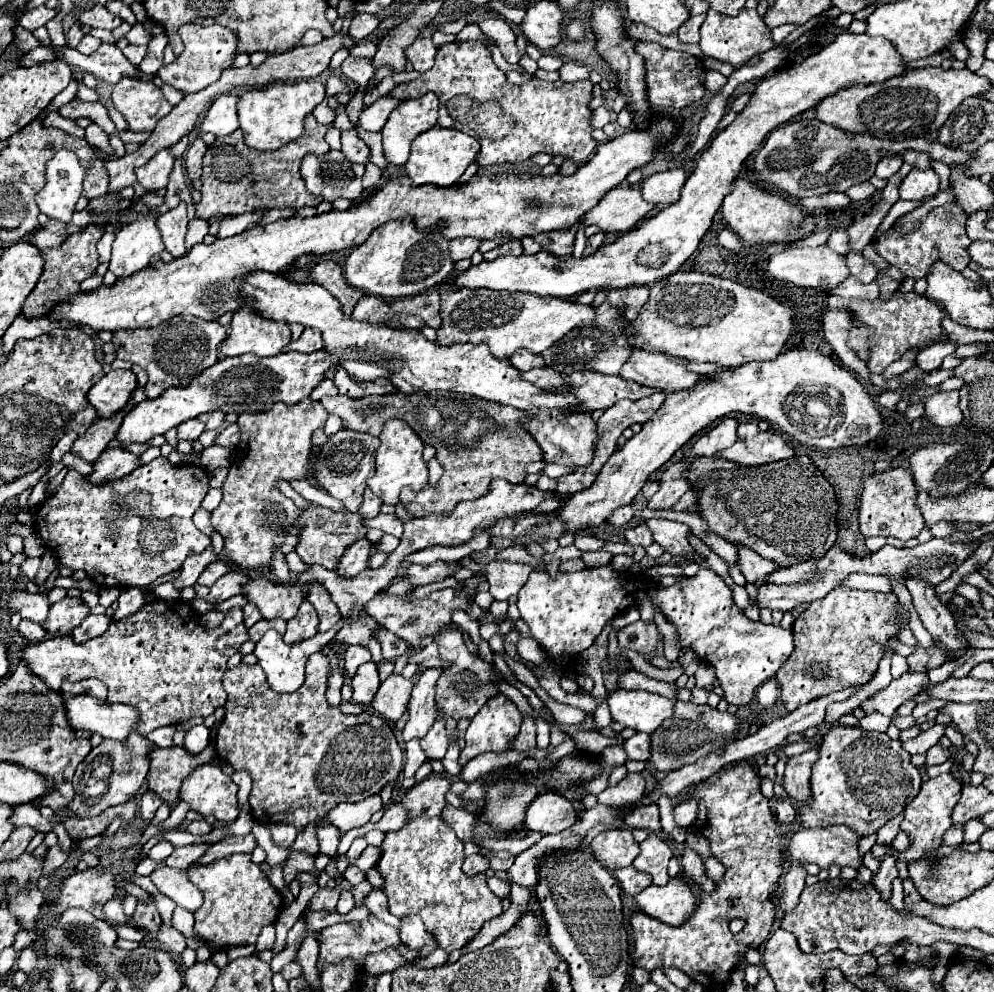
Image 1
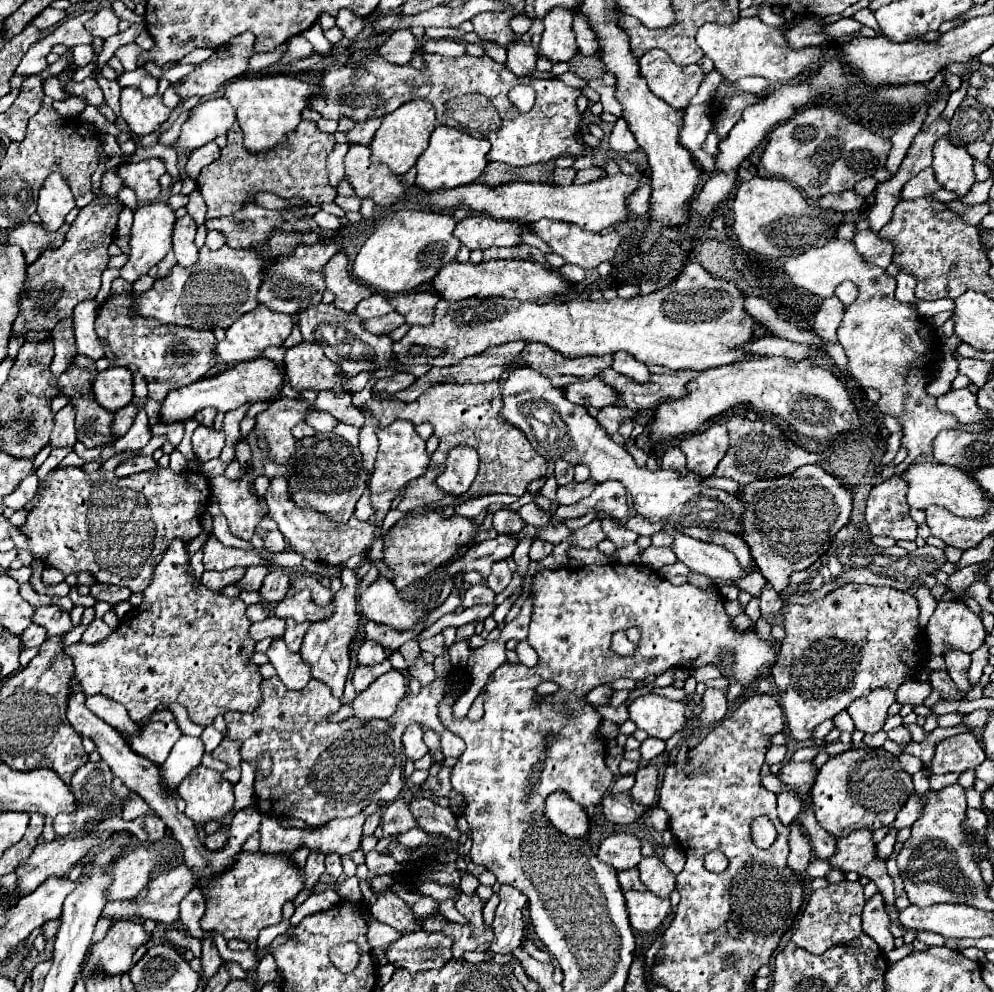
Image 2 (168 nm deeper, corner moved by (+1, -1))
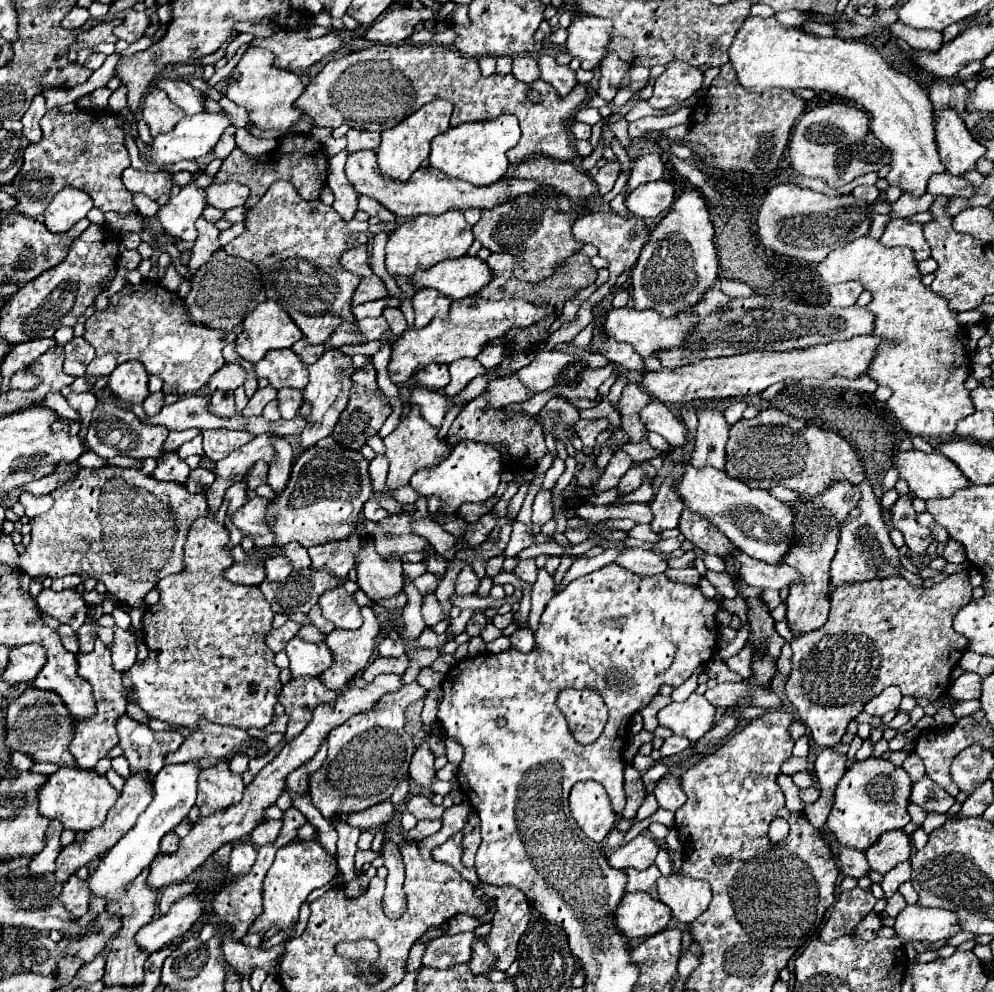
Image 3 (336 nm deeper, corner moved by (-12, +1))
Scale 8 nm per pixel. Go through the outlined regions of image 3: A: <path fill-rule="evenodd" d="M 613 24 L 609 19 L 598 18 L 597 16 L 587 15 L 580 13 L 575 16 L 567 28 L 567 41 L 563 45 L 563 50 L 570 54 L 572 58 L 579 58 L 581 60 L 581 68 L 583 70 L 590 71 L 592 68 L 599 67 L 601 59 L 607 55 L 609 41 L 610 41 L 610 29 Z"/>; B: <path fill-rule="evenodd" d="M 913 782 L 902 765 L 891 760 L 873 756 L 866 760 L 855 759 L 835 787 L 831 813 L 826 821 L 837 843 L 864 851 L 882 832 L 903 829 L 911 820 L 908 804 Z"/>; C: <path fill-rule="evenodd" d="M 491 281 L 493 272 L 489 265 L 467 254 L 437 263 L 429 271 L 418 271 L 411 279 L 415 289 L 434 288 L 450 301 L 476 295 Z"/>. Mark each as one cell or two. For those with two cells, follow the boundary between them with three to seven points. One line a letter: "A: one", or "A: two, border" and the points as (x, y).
A: one
B: one
C: one

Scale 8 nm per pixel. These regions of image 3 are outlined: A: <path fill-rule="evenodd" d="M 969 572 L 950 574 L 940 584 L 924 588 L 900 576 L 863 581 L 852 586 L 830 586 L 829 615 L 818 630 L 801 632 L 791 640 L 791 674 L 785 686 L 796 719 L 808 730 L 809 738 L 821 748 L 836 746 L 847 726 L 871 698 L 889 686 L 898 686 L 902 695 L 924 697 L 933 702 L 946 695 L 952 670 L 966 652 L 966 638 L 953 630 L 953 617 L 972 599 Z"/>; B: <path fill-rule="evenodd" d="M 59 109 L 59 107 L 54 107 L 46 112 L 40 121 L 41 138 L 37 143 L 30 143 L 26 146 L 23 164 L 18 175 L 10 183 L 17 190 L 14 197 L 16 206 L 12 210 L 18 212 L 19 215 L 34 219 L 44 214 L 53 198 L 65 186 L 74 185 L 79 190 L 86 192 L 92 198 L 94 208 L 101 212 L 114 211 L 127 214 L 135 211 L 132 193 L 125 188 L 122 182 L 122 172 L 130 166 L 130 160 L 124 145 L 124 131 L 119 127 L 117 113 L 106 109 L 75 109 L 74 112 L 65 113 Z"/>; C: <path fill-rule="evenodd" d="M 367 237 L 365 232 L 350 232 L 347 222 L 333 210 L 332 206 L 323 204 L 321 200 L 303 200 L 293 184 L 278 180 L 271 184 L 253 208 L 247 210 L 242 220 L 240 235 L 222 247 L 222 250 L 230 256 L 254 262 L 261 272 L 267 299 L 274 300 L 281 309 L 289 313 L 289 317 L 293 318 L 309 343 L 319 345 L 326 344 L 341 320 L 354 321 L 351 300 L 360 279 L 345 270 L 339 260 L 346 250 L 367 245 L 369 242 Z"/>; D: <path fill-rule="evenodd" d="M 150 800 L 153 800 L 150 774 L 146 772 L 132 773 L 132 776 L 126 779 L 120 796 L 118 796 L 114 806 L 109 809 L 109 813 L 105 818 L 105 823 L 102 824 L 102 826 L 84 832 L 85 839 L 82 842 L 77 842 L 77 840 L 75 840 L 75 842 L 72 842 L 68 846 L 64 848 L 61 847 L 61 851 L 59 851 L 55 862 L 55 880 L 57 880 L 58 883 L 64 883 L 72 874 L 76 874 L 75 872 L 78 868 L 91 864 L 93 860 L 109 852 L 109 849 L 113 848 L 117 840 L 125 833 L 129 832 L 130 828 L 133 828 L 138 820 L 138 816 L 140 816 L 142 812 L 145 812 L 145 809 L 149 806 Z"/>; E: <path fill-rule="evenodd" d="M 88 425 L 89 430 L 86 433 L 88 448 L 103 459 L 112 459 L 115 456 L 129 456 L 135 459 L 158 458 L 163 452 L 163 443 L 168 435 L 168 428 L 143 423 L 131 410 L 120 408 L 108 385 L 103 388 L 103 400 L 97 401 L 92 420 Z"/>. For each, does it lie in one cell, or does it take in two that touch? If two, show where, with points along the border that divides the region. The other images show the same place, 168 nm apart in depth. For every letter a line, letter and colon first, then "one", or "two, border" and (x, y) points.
A: one
B: one
C: one
D: one
E: one

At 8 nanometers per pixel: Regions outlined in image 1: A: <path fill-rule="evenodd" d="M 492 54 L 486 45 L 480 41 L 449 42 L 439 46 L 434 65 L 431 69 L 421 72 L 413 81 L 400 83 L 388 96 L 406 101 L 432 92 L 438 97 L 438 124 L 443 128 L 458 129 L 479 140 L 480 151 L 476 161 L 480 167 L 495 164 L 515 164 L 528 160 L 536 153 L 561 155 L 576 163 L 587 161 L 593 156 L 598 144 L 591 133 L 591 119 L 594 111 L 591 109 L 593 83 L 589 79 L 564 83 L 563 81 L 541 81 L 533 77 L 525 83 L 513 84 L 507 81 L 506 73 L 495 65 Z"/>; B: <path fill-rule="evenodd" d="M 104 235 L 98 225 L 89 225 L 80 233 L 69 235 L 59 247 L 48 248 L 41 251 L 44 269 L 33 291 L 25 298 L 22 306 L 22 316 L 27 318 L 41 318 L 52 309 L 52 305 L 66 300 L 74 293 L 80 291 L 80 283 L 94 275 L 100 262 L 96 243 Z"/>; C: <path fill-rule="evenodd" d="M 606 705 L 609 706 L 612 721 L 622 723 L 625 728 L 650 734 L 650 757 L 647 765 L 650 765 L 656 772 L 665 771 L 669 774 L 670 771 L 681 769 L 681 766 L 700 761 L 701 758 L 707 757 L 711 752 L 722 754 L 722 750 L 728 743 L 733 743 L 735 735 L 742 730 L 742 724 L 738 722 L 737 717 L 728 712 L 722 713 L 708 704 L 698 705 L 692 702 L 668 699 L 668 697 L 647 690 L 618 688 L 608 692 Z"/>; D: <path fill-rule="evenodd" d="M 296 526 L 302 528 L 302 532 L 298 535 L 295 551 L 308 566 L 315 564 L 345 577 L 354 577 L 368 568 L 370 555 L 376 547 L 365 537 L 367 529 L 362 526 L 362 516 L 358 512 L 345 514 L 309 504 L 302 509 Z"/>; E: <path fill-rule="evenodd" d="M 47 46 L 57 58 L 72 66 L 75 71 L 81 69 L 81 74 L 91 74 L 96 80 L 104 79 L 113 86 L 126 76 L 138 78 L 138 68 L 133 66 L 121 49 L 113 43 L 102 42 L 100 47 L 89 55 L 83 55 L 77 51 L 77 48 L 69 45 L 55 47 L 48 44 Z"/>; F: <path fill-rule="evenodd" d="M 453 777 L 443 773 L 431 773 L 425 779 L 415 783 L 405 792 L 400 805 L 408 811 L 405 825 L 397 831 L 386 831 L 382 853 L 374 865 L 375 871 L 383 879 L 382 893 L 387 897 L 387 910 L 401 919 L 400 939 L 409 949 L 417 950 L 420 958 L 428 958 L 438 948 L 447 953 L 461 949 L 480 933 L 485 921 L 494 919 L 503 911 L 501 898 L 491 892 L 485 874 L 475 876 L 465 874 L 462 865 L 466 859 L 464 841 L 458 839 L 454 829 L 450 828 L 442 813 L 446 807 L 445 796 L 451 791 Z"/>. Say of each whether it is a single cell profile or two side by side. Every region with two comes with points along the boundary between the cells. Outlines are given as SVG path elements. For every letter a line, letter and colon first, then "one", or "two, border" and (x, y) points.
A: one
B: one
C: two, border (675, 700), (672, 714), (649, 733)
D: two, border (364, 537), (355, 540), (342, 552), (335, 567), (336, 570)
E: one
F: two, border (400, 918), (407, 915), (418, 915), (440, 947)

